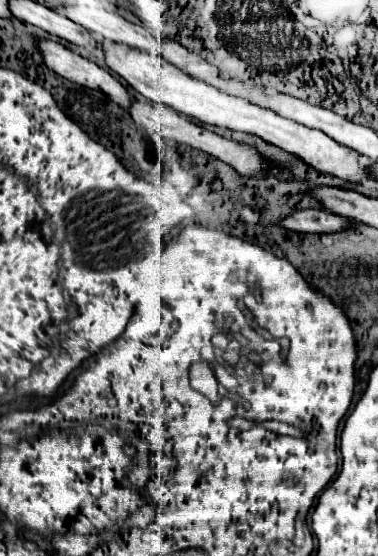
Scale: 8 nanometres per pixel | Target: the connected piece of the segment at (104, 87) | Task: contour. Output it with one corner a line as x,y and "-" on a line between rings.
42,39
40,49
42,49
46,65
52,71
56,71
58,75
62,75
82,87
90,87
90,89
98,89
98,91
106,93
122,109
130,109
130,105
134,103
134,97
130,95
130,91
108,69
96,65
90,59
80,57
78,53
62,47
56,41

